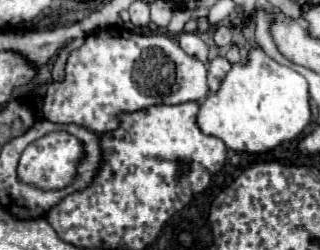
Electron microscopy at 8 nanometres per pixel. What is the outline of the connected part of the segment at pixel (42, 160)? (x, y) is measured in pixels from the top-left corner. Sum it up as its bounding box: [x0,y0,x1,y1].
[18,132,84,190]

